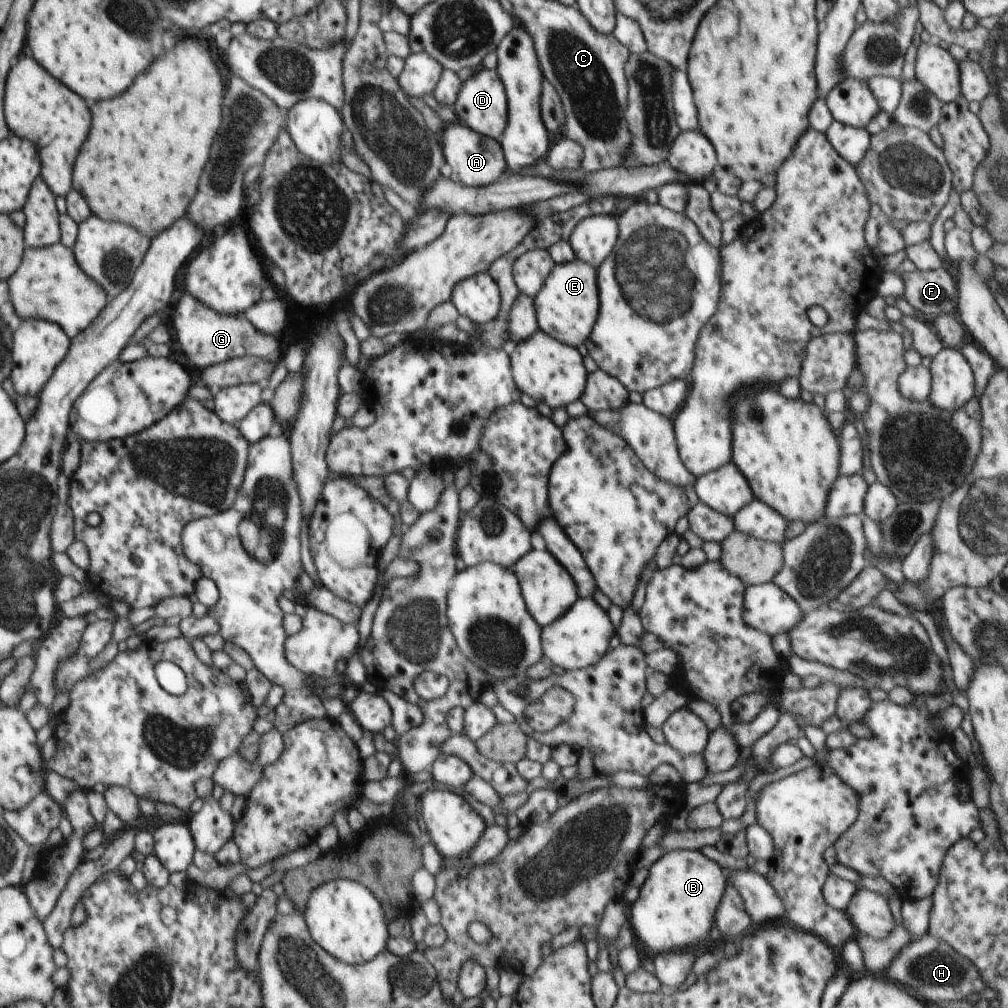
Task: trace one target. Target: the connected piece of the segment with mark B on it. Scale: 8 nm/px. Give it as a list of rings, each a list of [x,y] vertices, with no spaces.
[[[693,849],[664,853],[649,872],[646,882],[639,888],[640,896],[628,908],[628,921],[636,938],[650,952],[659,955],[704,945],[715,929],[716,912],[727,886],[726,872],[702,852]]]

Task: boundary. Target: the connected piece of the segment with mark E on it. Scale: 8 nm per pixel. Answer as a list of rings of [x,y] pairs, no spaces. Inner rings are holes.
[[[575,259],[556,265],[550,272],[542,289],[533,299],[538,328],[544,334],[574,348],[589,341],[600,309],[596,270],[594,266]]]

